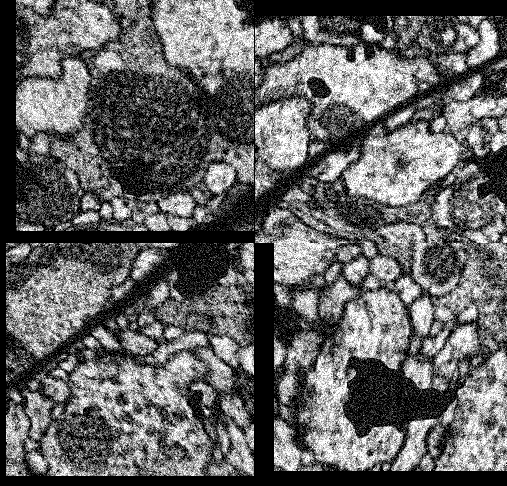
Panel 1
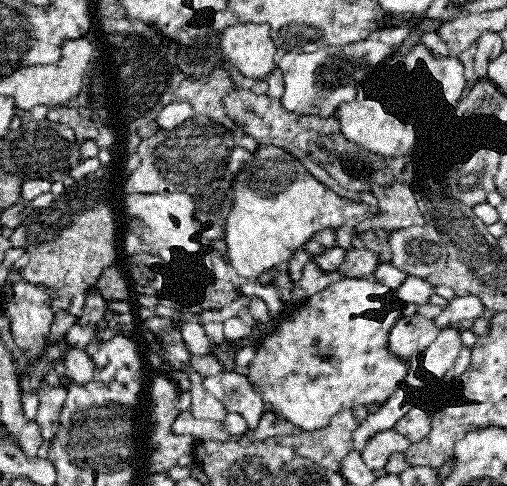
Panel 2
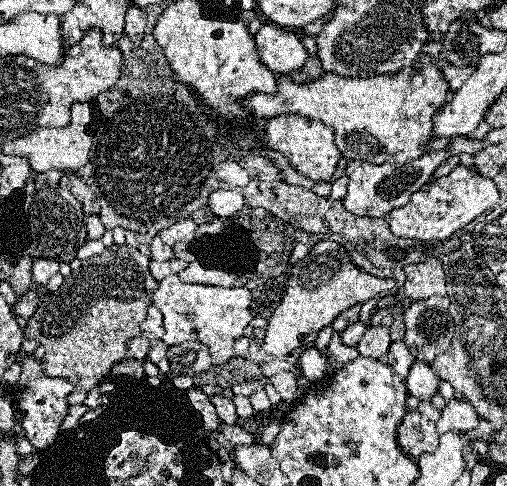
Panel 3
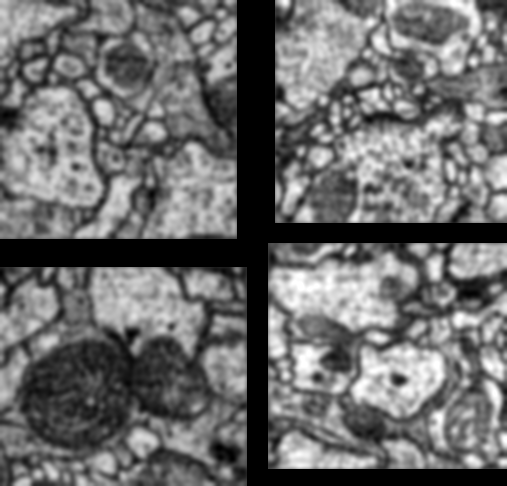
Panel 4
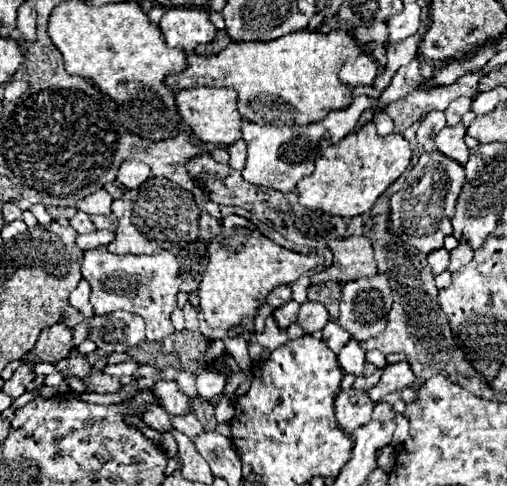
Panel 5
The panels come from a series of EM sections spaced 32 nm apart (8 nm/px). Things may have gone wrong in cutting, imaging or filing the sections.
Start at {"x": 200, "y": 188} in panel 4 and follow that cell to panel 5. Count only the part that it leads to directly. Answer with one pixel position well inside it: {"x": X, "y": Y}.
{"x": 456, "y": 437}

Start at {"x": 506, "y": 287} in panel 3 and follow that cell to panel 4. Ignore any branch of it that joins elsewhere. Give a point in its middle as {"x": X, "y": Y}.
{"x": 202, "y": 34}

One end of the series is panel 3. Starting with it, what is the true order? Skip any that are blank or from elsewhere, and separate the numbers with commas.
3, 2, 5, 1, 4

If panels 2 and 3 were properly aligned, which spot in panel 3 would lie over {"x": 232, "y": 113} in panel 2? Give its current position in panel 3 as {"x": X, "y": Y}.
{"x": 292, "y": 210}

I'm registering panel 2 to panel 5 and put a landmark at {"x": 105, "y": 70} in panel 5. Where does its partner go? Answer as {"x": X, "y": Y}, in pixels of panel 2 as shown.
{"x": 165, "y": 15}

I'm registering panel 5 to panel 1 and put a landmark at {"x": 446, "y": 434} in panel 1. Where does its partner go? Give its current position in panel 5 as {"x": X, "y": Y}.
{"x": 398, "y": 449}

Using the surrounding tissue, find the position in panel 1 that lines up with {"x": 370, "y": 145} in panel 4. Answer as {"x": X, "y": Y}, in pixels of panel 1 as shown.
{"x": 107, "y": 385}

